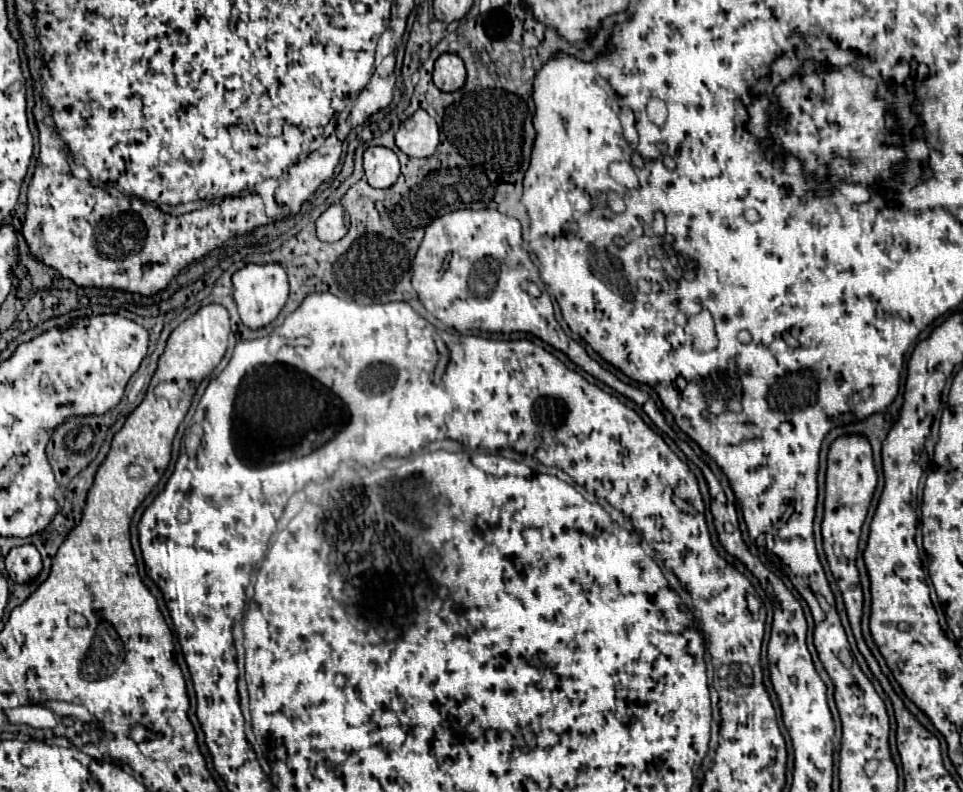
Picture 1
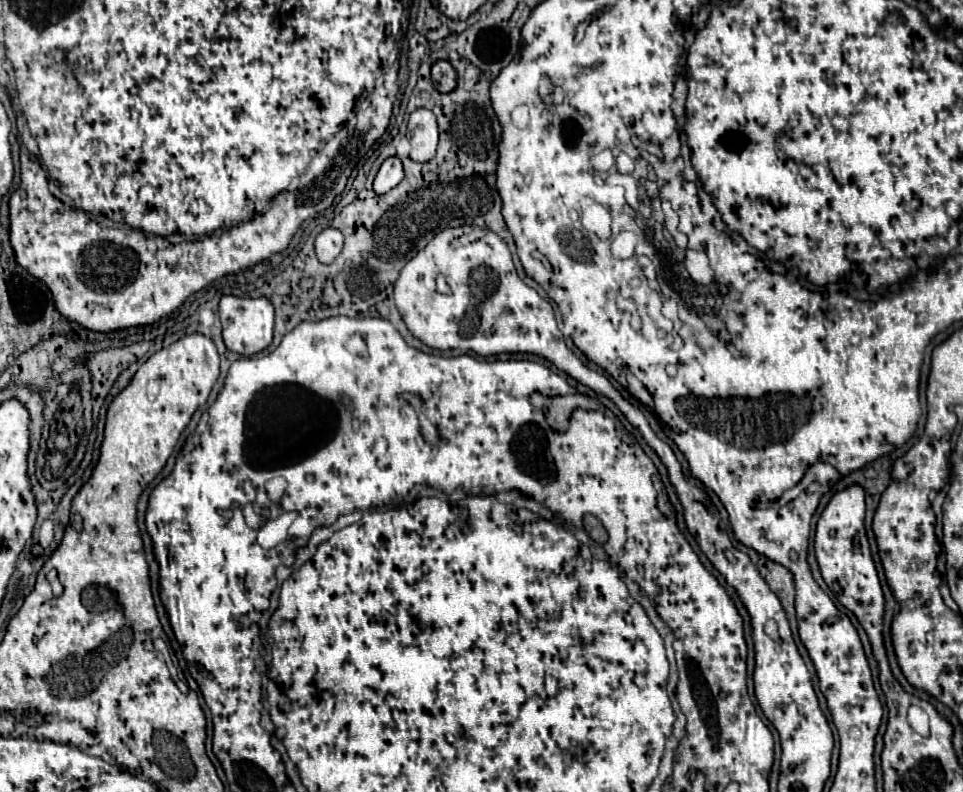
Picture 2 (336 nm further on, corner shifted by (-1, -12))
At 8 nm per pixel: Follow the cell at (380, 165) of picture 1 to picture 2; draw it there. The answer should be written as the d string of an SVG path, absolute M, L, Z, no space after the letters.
M391 156L381 164L381 168L375 176L375 182L373 182L373 190L375 190L375 194L381 196L381 194L389 192L391 188L395 188L401 180L403 180L401 160L397 156Z

